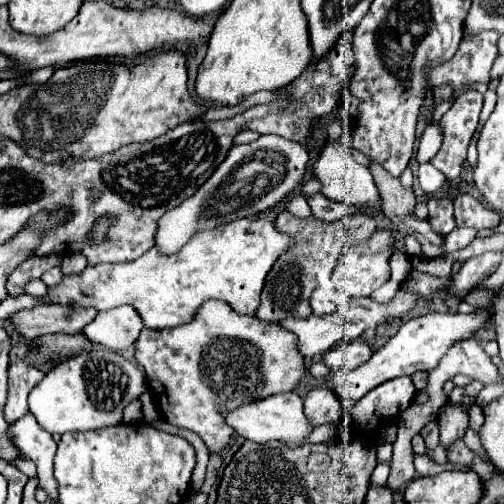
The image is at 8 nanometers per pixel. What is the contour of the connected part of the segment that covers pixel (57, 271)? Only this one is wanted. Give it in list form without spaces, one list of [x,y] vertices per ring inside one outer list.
[[[53,266],[53,268],[49,268],[49,270],[41,276],[41,280],[43,280],[47,286],[57,286],[57,284],[61,282],[61,278],[63,278],[61,266]]]

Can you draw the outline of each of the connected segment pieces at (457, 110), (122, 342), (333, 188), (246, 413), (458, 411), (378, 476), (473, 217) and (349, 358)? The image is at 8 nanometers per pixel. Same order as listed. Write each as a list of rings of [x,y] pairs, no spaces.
[[[465,92],[439,122],[445,132],[445,140],[430,163],[441,170],[447,180],[455,180],[461,172],[461,164],[467,160],[467,146],[477,128],[481,108],[483,94]]]
[[[117,306],[113,310],[99,312],[95,320],[83,328],[83,334],[89,336],[91,342],[109,350],[125,350],[137,340],[141,330],[143,322],[139,314],[131,306]]]
[[[327,140],[325,146],[319,152],[317,162],[313,164],[313,176],[321,182],[321,194],[329,200],[342,202],[346,205],[367,206],[369,212],[377,212],[375,208],[381,204],[381,196],[377,192],[377,186],[373,182],[373,176],[367,166],[355,162],[351,152],[337,142]]]
[[[297,392],[273,394],[267,398],[255,400],[251,404],[243,404],[235,410],[225,410],[223,418],[235,430],[237,436],[243,436],[245,440],[251,440],[251,442],[269,442],[269,440],[299,442],[313,430],[303,414],[303,400]]]
[[[445,404],[439,410],[439,434],[441,434],[441,446],[447,448],[455,438],[463,438],[469,424],[469,416],[461,406]]]
[[[383,462],[383,464],[379,464],[379,466],[373,470],[369,484],[371,484],[371,486],[383,486],[383,484],[387,482],[387,476],[389,476],[389,462]]]
[[[459,194],[455,196],[455,220],[457,226],[469,226],[469,228],[493,228],[501,222],[501,214],[491,212],[487,206],[483,206],[479,200],[475,200],[473,196],[467,194]]]
[[[357,338],[353,342],[341,342],[339,346],[323,354],[323,362],[331,370],[339,370],[339,368],[353,370],[355,366],[361,366],[363,362],[367,362],[371,354],[373,354],[373,348],[365,340]]]

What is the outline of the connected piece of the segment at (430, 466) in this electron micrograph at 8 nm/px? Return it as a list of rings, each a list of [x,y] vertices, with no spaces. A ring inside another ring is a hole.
[[[415,456],[415,470],[417,474],[421,476],[435,476],[439,472],[445,472],[445,470],[465,470],[463,466],[457,466],[457,464],[451,464],[451,462],[445,462],[445,464],[435,464],[431,458],[427,456]]]

